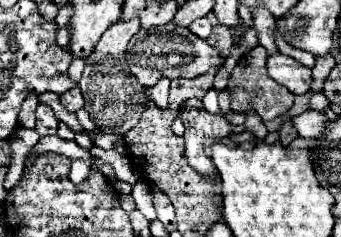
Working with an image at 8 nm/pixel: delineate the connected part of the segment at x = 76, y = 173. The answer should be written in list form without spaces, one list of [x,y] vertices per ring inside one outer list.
[[[74,159],[71,163],[69,179],[71,179],[71,181],[77,185],[81,183],[84,179],[86,179],[89,171],[89,163],[85,163],[85,161],[81,161],[80,159]]]

